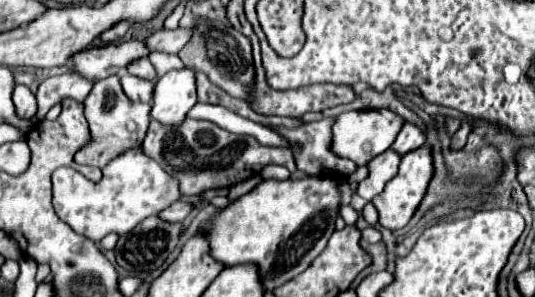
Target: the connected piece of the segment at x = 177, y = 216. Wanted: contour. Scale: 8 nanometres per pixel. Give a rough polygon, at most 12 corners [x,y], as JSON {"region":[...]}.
{"region":[[180,200],[162,210],[166,222],[182,222],[194,204]]}

